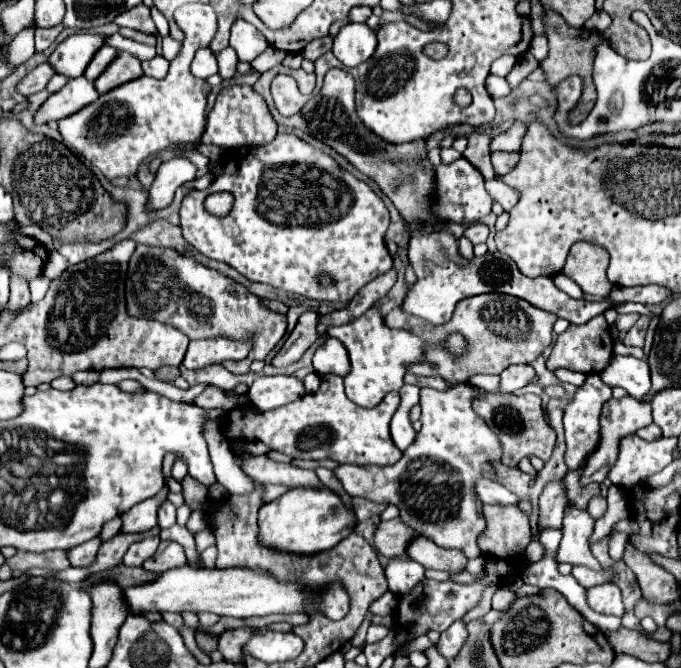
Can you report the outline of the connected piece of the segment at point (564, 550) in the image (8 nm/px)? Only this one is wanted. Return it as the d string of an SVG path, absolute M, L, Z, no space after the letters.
M567 504L565 518L563 518L563 538L557 548L555 560L569 562L569 564L583 564L593 570L601 570L601 564L593 558L589 548L589 532L593 532L593 518L587 510L577 508L575 504Z

